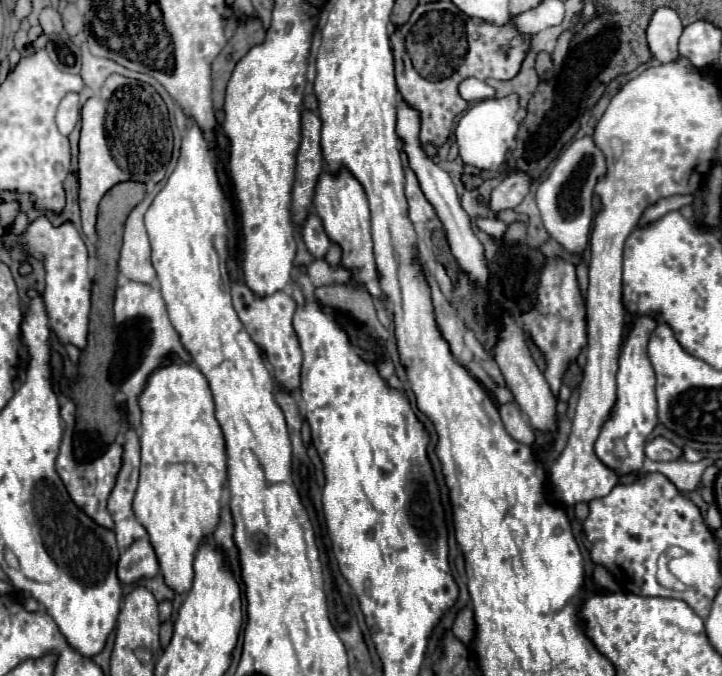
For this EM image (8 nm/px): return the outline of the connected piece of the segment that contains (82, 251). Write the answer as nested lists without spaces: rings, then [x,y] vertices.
[[[47,217],[35,219],[27,231],[17,239],[13,233],[5,233],[3,243],[9,241],[23,241],[27,245],[29,255],[41,259],[45,263],[47,271],[47,287],[45,287],[45,309],[49,317],[51,331],[57,335],[57,339],[67,345],[75,345],[83,349],[87,345],[87,325],[89,325],[89,313],[91,311],[92,279],[87,275],[87,247],[83,239],[79,237],[73,223],[65,223],[61,227],[53,227]]]

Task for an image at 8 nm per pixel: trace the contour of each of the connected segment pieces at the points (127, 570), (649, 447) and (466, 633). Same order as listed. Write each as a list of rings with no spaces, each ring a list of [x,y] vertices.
[[[149,537],[137,539],[137,543],[133,543],[119,557],[117,575],[119,575],[119,581],[125,583],[125,585],[137,583],[143,577],[151,579],[157,573],[159,573],[159,565],[157,565],[155,551],[153,551],[153,547],[149,543]]]
[[[655,437],[645,445],[645,455],[653,461],[675,461],[683,457],[683,449],[665,437]]]
[[[465,605],[453,623],[453,633],[457,635],[457,639],[461,639],[465,645],[471,643],[473,635],[475,635],[475,621],[473,621],[473,609],[471,605]]]

